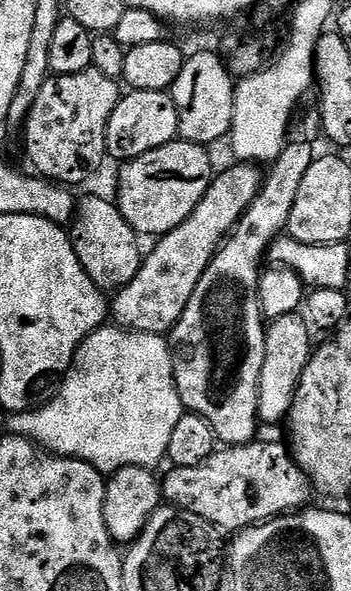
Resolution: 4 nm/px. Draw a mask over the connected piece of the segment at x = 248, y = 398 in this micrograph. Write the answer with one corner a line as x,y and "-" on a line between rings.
319,113
302,114
288,127
282,152
278,152
278,156
267,167
258,196
254,196
252,203
237,220
224,245
210,260
206,272
202,272
202,280
198,280
198,288
194,288
194,296
190,296
190,304
186,304
186,312
182,312
178,324
174,324
172,333
167,335
168,345
172,347
174,384
185,411
202,416
215,432
217,443
225,447
244,446
257,437
256,426
260,422
258,388
262,376
262,360
266,360
266,319
260,307
260,276
269,246
288,229
298,188
310,164
318,156
318,150
312,145
316,137
319,139
322,134

